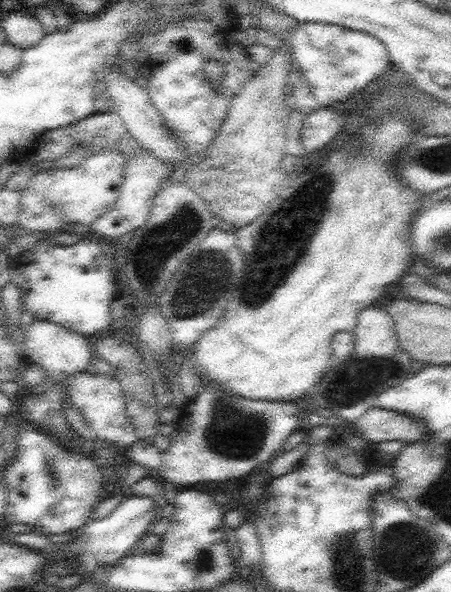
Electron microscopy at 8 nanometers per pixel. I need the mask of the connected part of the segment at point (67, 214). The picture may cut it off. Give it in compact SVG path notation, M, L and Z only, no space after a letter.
M107 148L73 168L49 168L34 174L22 191L17 228L31 233L64 231L69 224L93 224L117 202L126 166L125 152Z

